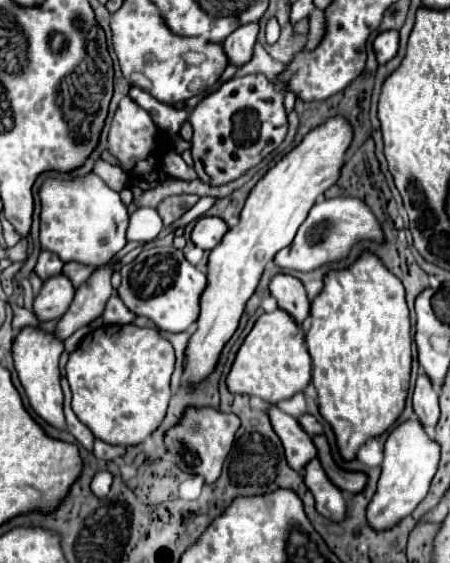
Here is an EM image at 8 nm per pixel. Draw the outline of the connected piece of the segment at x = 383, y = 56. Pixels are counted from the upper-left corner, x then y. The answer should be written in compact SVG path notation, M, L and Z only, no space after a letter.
M384 31L374 39L374 51L376 51L378 65L386 65L390 59L398 55L398 43L400 43L398 31Z

